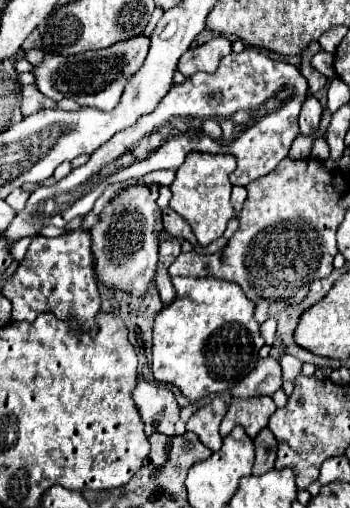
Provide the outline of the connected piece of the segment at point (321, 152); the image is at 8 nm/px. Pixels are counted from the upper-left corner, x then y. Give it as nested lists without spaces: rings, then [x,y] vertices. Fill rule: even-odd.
[[[316,138],[316,140],[314,140],[314,146],[312,146],[312,158],[324,162],[324,160],[328,158],[328,152],[330,152],[330,150],[328,150],[326,140],[324,140],[324,138]]]

